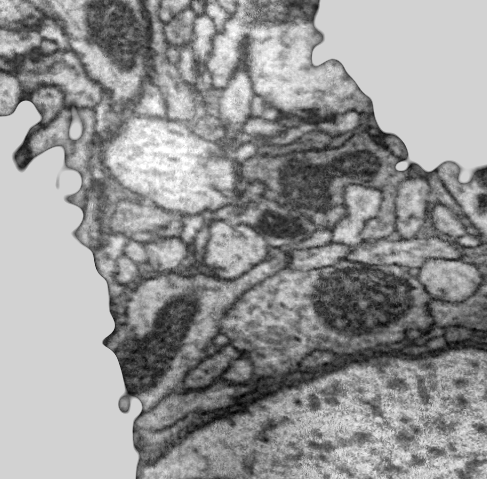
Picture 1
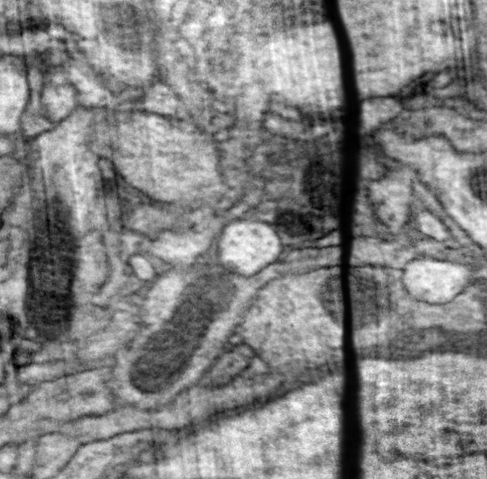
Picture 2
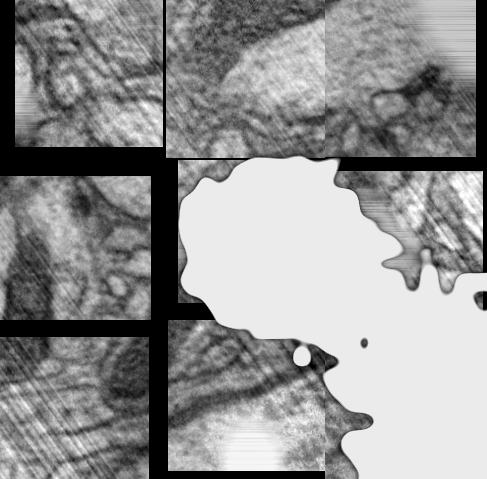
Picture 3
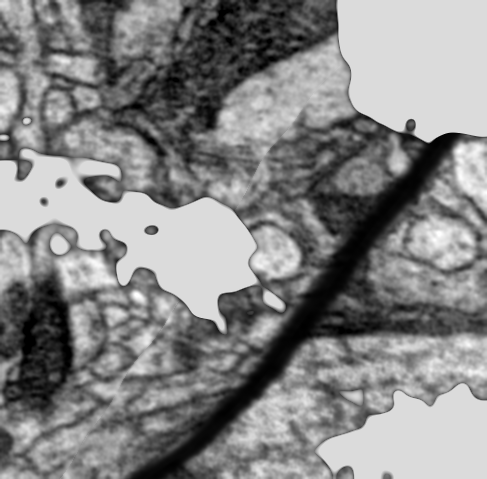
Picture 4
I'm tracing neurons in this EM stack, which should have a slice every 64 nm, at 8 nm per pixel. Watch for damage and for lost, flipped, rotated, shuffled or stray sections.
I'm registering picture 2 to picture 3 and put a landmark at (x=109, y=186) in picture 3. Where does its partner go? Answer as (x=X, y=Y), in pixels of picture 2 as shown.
(x=130, y=169)

